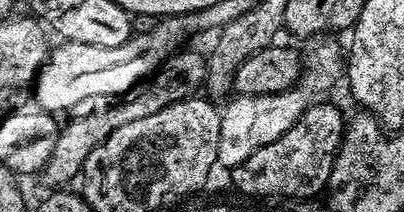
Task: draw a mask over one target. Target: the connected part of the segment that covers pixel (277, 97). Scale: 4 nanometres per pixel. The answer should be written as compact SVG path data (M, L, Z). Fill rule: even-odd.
M320 44L309 56L306 56L306 71L295 88L288 88L284 92L275 92L265 96L237 95L236 100L227 101L228 109L225 107L220 114L220 133L218 134L217 165L222 169L231 170L236 168L254 150L262 150L274 138L282 138L294 122L313 104L317 103L336 84L336 79L342 76L342 48L336 44Z

